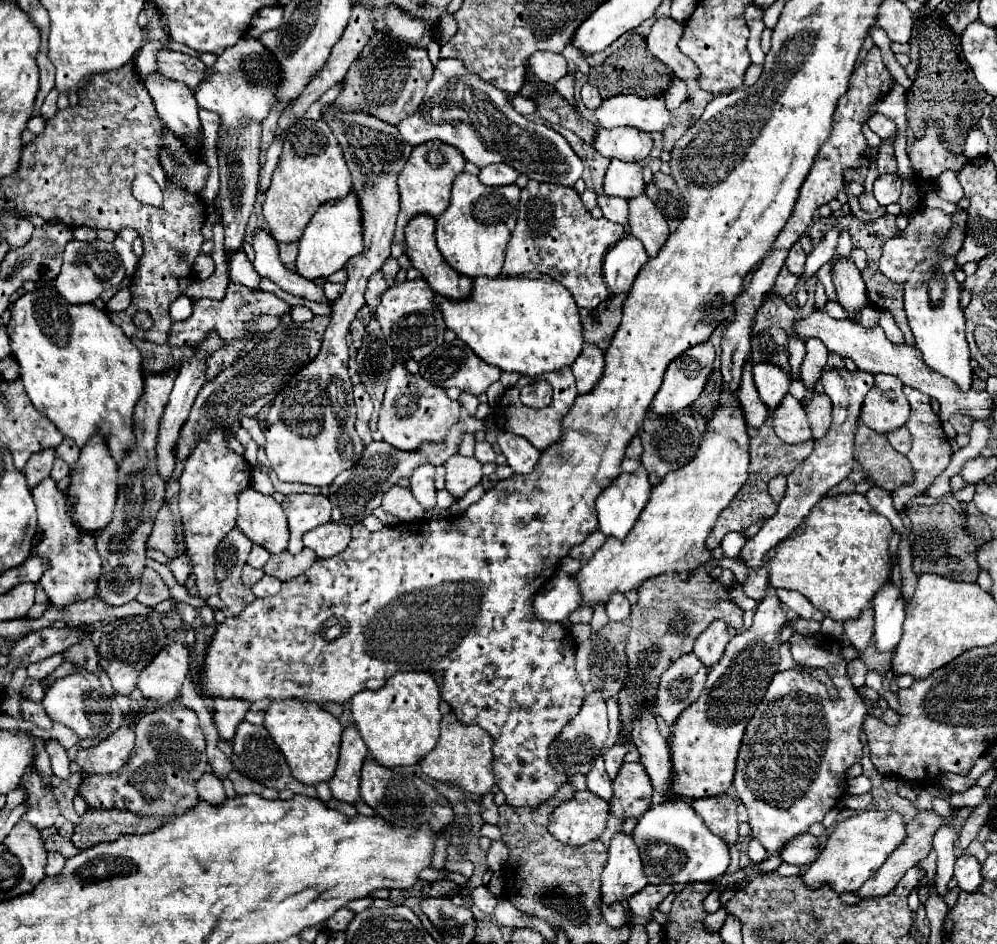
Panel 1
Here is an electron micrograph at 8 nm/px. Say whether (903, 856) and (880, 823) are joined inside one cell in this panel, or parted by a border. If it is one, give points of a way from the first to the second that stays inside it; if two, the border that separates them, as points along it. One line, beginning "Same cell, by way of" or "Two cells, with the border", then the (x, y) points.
Two cells, with the border (857, 893), (857, 890), (883, 866), (885, 860), (889, 859), (889, 856), (897, 849), (897, 846), (903, 843), (906, 836), (906, 823)

